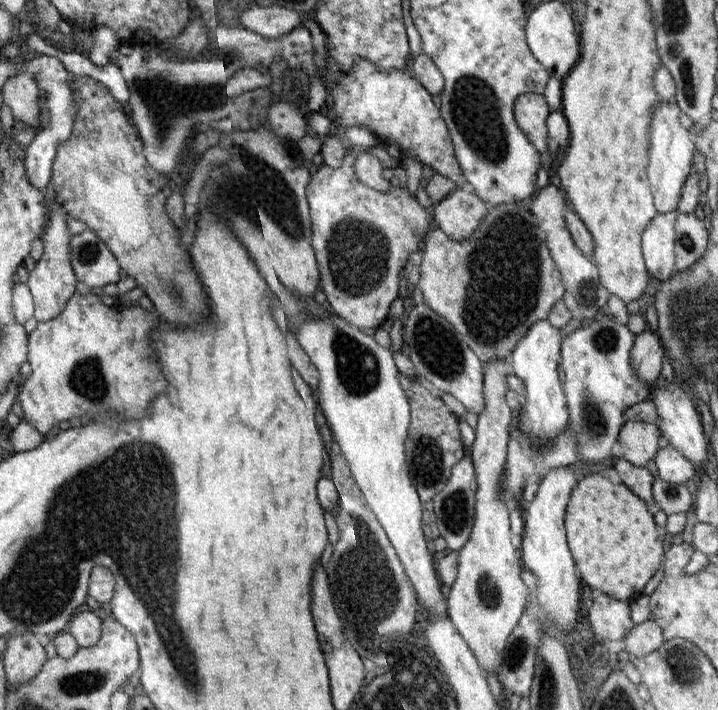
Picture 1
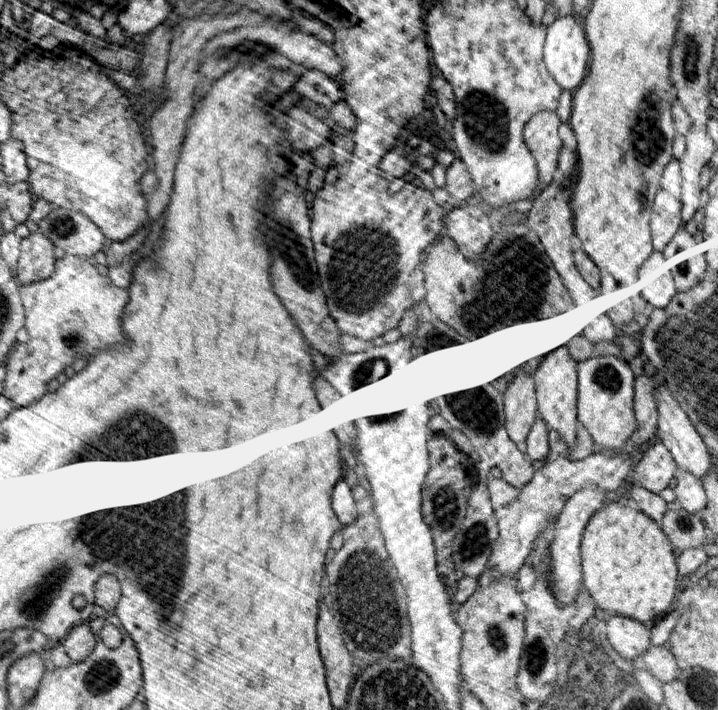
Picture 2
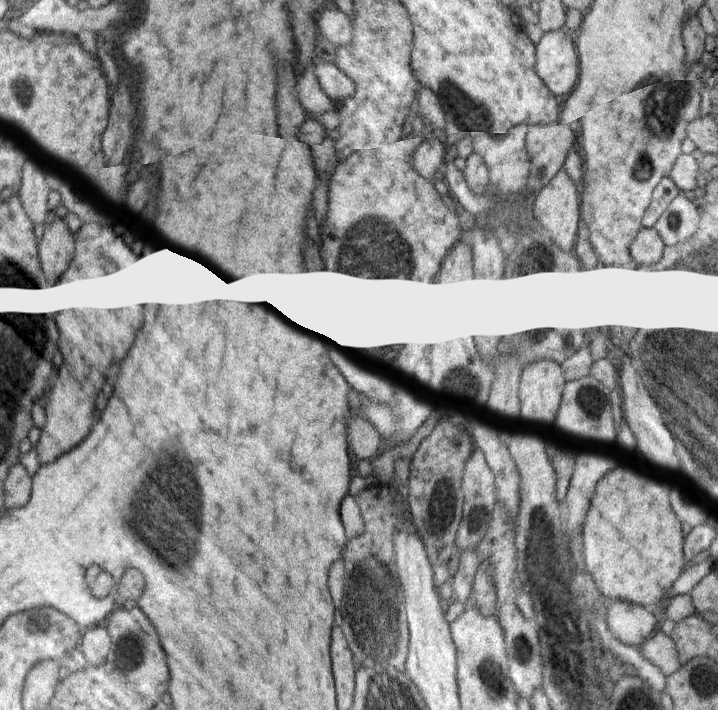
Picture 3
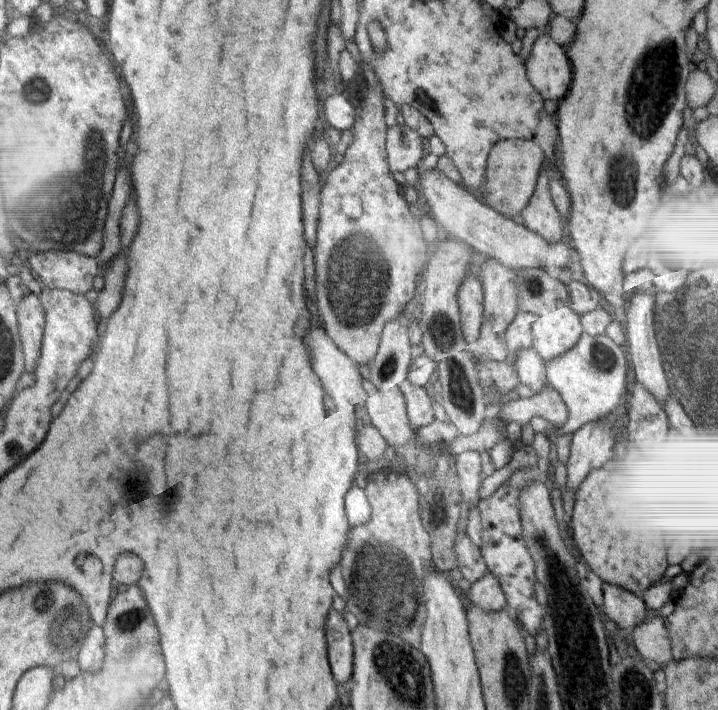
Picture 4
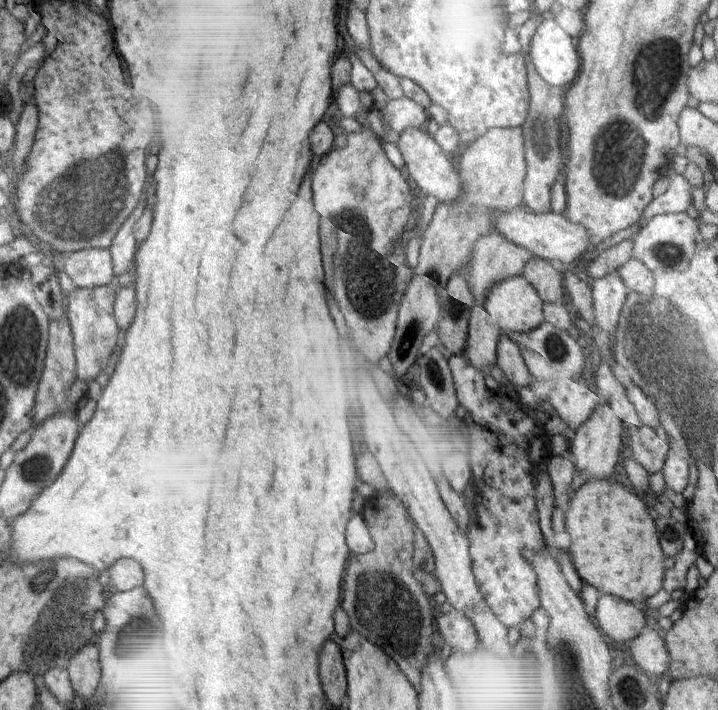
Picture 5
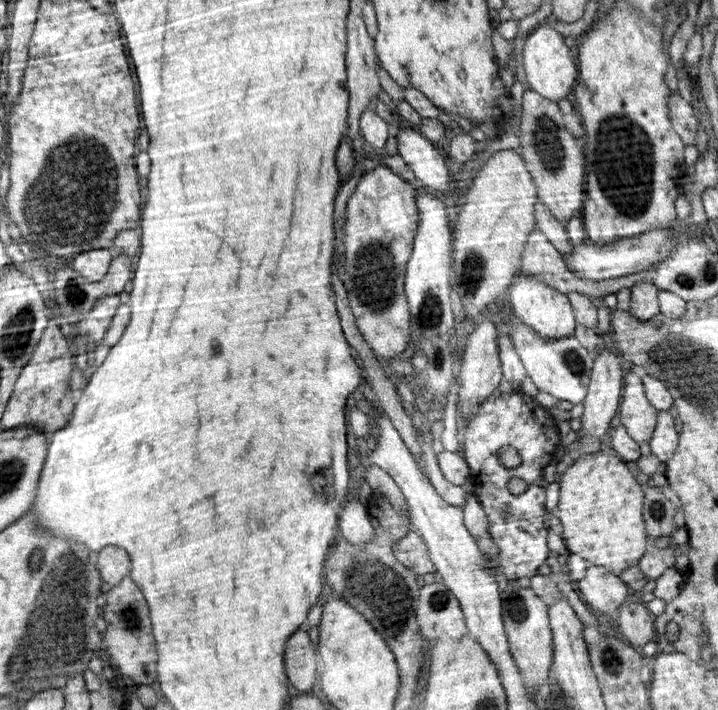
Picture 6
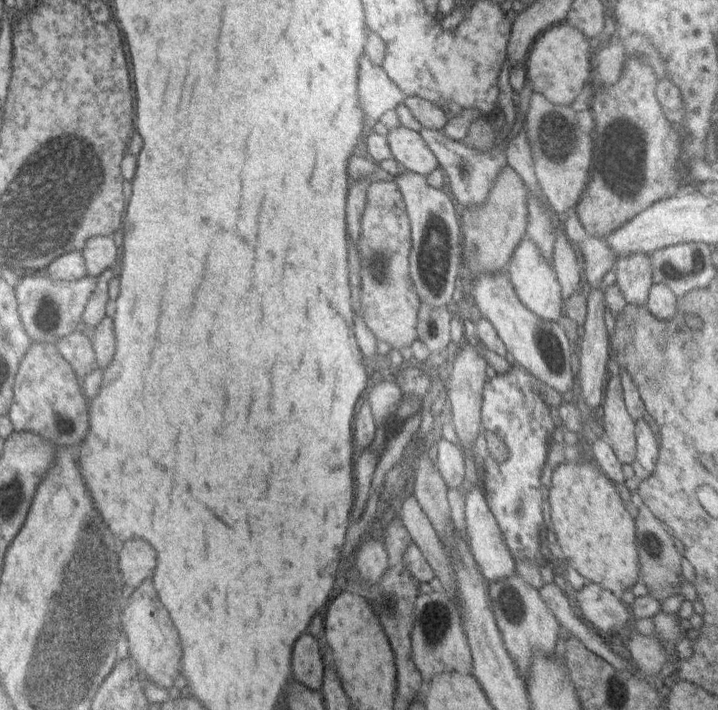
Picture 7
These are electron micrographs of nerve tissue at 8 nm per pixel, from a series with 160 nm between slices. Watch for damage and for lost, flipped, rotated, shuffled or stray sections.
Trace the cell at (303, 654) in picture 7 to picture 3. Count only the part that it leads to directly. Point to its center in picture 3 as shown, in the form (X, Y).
(343, 670)

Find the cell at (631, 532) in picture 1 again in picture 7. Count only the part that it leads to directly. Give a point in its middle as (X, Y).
(594, 528)

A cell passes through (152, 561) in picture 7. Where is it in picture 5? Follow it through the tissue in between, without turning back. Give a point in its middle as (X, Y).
(127, 575)

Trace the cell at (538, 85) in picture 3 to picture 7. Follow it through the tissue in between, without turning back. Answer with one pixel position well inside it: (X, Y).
(460, 68)

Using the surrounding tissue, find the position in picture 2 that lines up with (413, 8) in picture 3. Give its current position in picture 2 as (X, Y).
(424, 12)

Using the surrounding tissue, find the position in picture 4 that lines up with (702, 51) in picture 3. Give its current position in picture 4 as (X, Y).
(700, 50)

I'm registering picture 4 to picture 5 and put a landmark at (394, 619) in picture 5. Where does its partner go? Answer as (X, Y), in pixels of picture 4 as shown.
(400, 599)

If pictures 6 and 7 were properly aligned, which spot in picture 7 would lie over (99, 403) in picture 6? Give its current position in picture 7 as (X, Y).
(108, 402)

